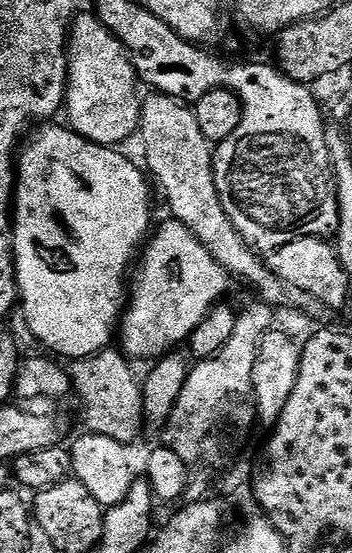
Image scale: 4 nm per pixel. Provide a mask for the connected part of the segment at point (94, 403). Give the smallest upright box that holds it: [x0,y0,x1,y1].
[67,349,143,445]

